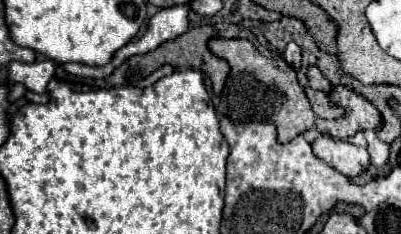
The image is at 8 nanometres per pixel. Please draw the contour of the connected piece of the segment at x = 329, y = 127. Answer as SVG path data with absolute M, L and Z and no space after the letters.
M350 93L346 97L346 117L336 121L324 121L324 133L334 139L348 139L358 131L380 127L378 109L358 93Z

